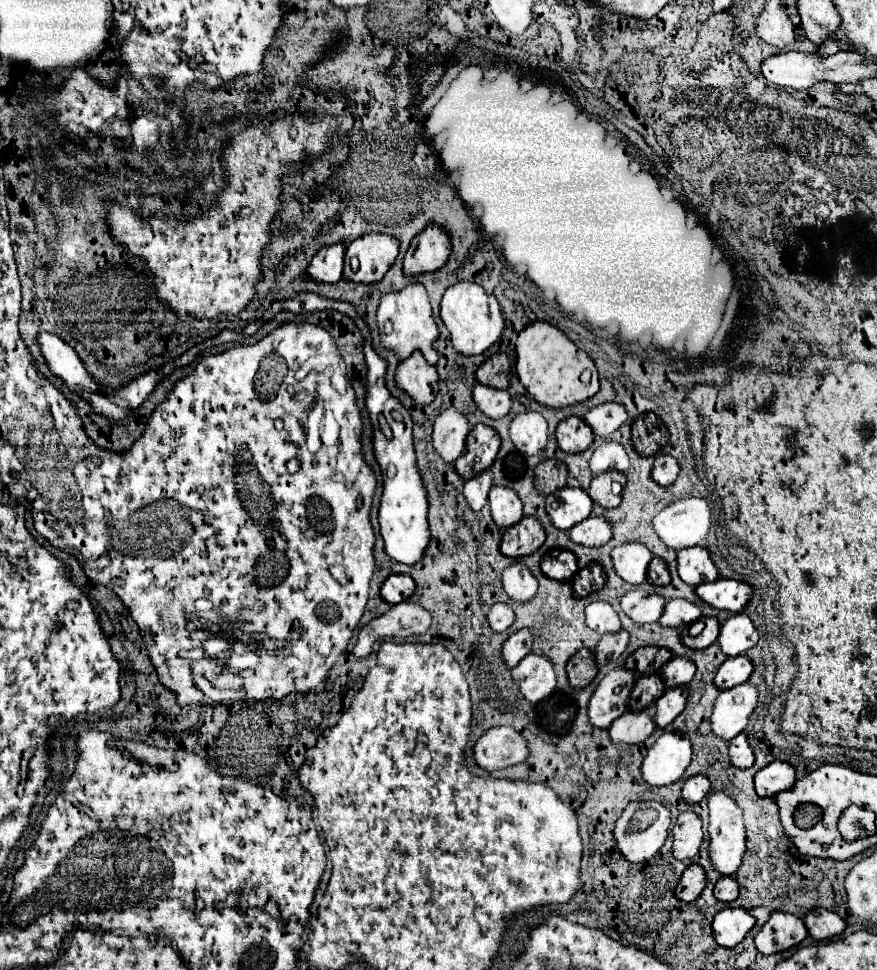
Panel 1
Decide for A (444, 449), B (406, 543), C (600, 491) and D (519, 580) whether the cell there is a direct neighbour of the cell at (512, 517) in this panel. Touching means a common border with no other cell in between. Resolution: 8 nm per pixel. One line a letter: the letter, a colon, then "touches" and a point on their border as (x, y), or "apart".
A: apart
B: apart
C: apart
D: apart

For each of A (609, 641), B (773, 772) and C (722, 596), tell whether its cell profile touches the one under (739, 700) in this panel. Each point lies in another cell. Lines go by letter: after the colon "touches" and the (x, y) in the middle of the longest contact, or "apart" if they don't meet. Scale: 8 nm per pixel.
A: apart
B: apart
C: apart

